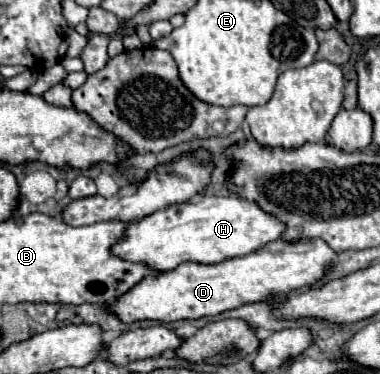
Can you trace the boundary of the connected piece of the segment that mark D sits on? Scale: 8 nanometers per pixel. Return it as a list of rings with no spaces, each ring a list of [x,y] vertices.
[[[275,240],[247,256],[223,260],[217,264],[185,262],[171,272],[149,274],[131,290],[127,290],[127,294],[109,302],[107,310],[111,310],[111,314],[123,324],[139,320],[177,322],[185,318],[217,316],[225,310],[233,310],[249,302],[261,302],[275,294],[285,296],[293,290],[315,284],[335,256],[337,254],[323,240]]]

